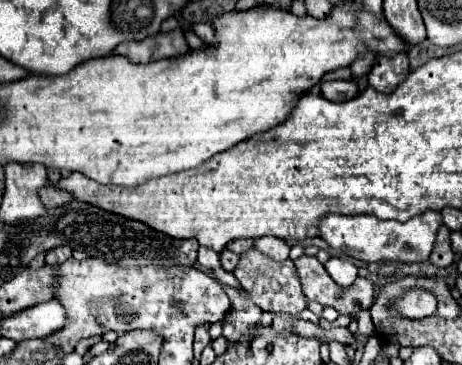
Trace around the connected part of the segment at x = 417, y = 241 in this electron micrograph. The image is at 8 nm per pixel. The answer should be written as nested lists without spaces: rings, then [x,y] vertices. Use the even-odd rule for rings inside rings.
[[[426,210],[408,222],[396,220],[378,220],[376,216],[342,216],[342,214],[326,214],[318,222],[320,238],[338,252],[344,252],[356,260],[364,262],[426,262],[432,244],[436,238],[436,230],[442,224],[440,212]]]

